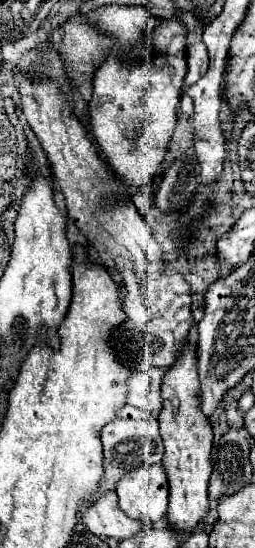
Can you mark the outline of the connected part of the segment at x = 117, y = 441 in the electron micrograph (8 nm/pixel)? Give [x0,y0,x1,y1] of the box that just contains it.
[101,419,163,471]

